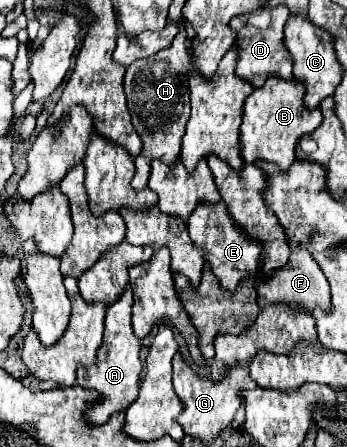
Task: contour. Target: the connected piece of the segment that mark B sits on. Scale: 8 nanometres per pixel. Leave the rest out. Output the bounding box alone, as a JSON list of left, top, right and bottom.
[240,76,322,170]

